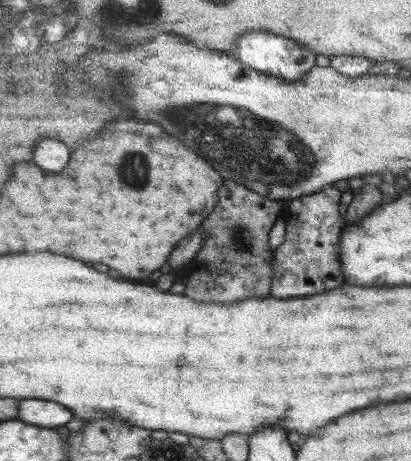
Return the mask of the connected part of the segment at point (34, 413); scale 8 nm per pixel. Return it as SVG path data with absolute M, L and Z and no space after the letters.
M21 400L21 418L40 427L72 426L77 414L65 404L53 400Z

